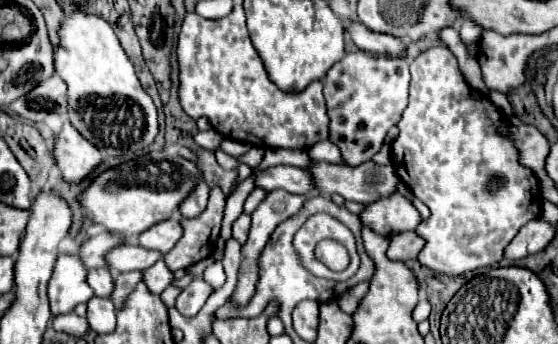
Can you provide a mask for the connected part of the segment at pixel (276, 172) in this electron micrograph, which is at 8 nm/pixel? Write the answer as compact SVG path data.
M272 166L266 170L254 170L254 184L256 188L262 188L266 192L284 188L292 194L316 194L316 190L312 190L312 178L308 178L308 172L304 168L294 166Z

